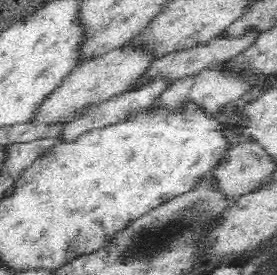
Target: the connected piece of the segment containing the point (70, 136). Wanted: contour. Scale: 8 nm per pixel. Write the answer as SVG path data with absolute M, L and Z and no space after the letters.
M156 75L128 91L111 96L107 101L84 105L80 113L65 125L65 141L74 141L93 128L107 127L122 121L130 111L150 107L176 81L169 75Z

